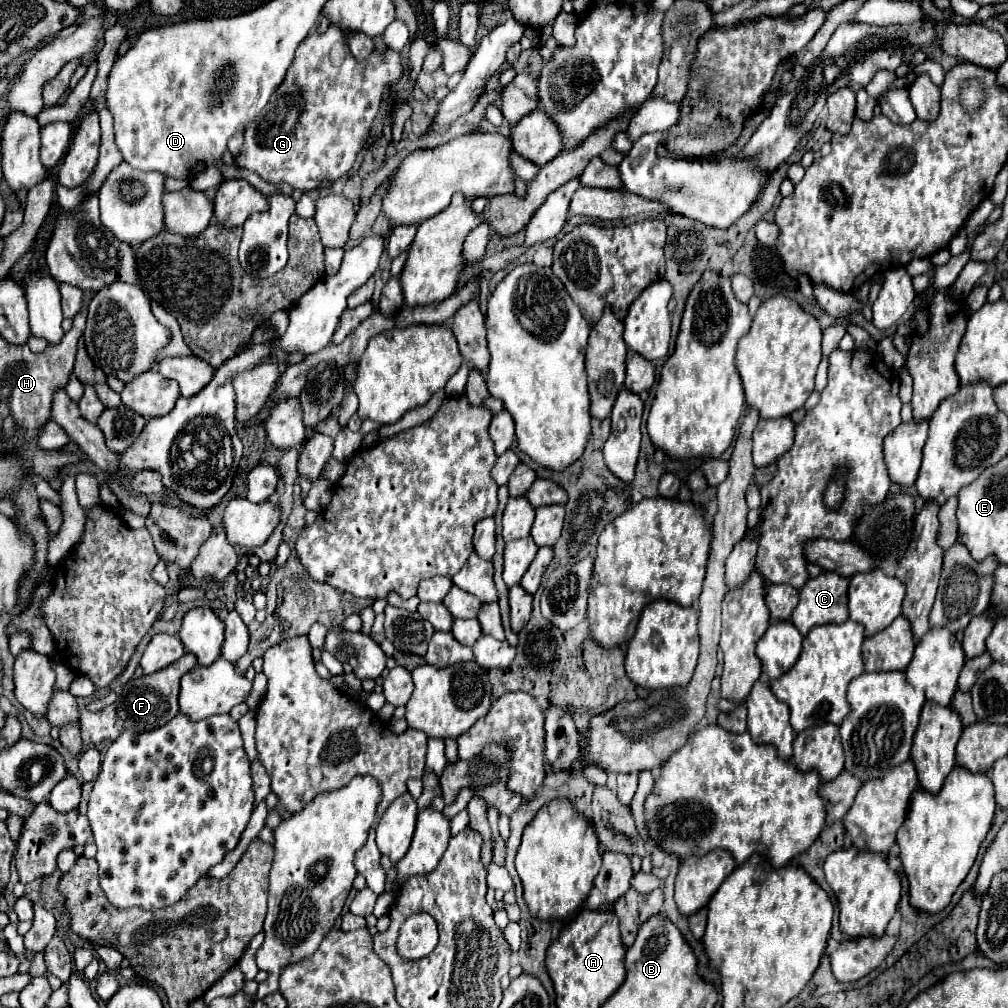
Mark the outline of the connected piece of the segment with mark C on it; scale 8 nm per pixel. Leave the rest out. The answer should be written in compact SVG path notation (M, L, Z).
M824 572L810 578L800 590L800 602L792 614L792 624L802 636L810 632L812 626L828 622L848 620L848 580L836 572Z

